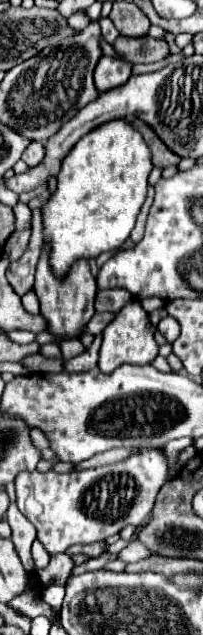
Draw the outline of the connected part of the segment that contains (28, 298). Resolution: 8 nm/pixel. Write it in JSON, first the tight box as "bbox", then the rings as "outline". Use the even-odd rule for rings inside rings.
{"bbox":[22,289,40,313],"outline":[[[32,289],[22,297],[22,303],[24,303],[24,307],[26,307],[30,313],[38,313],[38,311],[40,311],[38,295],[36,295],[36,291],[32,291]]]}

